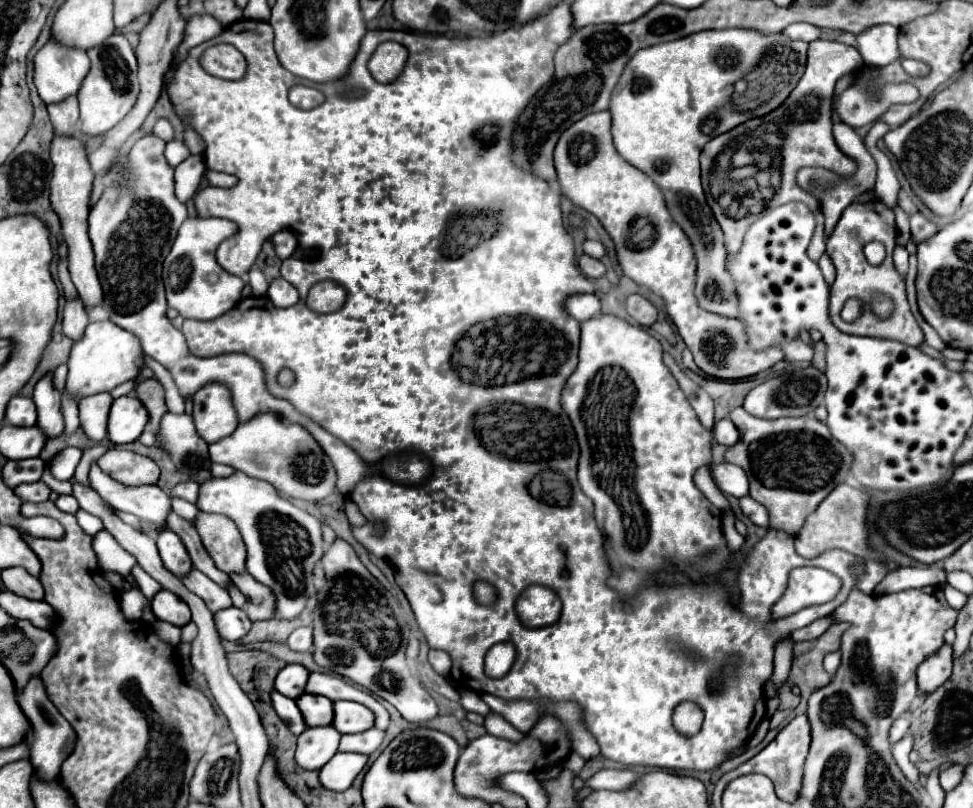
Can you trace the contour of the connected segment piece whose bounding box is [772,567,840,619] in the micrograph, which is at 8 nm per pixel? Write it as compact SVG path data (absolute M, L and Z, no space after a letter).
M798 567L790 572L787 589L780 601L772 607L772 615L778 619L792 615L800 609L828 603L836 597L840 579L824 569Z

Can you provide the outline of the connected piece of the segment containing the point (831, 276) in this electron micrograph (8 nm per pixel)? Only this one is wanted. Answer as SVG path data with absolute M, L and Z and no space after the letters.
M824 253L818 261L818 265L822 271L825 281L831 285L836 277L836 269L831 258Z

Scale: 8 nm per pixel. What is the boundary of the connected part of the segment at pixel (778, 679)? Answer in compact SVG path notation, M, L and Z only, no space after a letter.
M792 639L780 641L776 645L776 655L774 655L774 673L768 679L768 683L764 685L764 693L768 699L774 699L778 695L780 685L786 683L792 659L794 659L794 641Z

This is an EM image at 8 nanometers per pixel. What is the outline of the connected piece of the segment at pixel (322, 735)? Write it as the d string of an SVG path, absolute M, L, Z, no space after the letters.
M310 727L298 737L296 747L296 763L306 771L322 769L332 755L338 751L340 733L332 727Z

